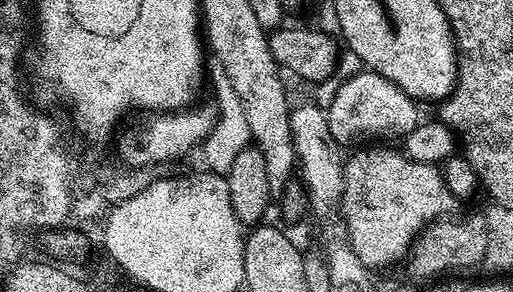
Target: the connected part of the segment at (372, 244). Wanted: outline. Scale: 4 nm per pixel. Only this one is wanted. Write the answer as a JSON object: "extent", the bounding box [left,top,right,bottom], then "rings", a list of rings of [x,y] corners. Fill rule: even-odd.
{"extent":[338,144,458,268],"rings":[[[376,144],[371,148],[373,150],[362,150],[366,148],[360,148],[356,151],[356,155],[351,159],[350,157],[344,163],[344,190],[340,193],[340,201],[338,203],[338,214],[342,219],[343,229],[346,231],[346,237],[348,243],[352,245],[352,251],[358,256],[358,260],[362,264],[369,268],[375,268],[375,266],[392,266],[395,262],[400,262],[409,257],[410,251],[412,249],[412,243],[416,240],[416,235],[424,229],[425,226],[432,225],[433,222],[437,221],[441,216],[448,216],[453,213],[452,210],[455,206],[458,206],[458,199],[453,196],[450,192],[450,188],[446,188],[446,180],[442,173],[441,167],[439,165],[431,166],[430,164],[422,164],[418,160],[410,160],[405,154],[403,149],[396,148],[396,150],[387,150],[386,145]]]}

